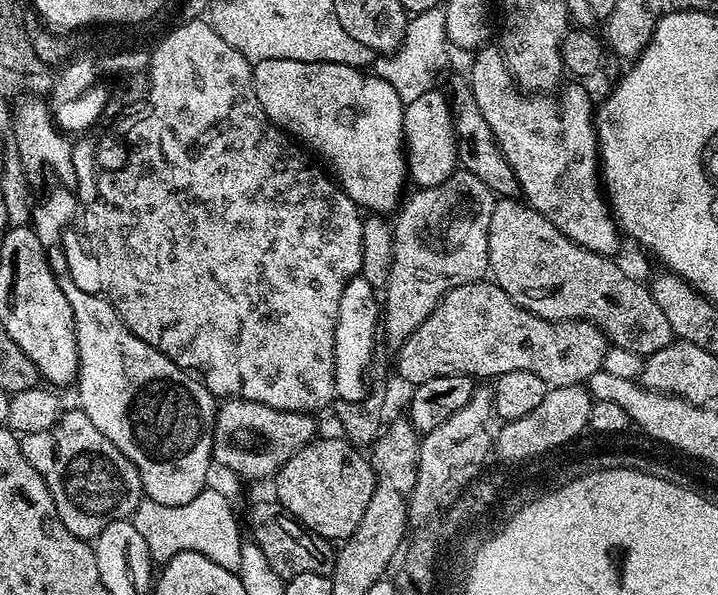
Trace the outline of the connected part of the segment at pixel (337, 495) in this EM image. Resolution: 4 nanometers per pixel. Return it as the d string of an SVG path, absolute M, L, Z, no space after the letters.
M319 437L295 452L273 477L275 497L304 527L332 542L349 539L376 490L376 472L369 457L346 438Z

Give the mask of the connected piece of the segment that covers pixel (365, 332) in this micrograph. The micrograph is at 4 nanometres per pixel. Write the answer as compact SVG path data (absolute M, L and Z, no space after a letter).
M362 275L351 279L343 290L335 326L335 390L341 401L361 402L368 394L368 368L376 352L381 314L377 289Z

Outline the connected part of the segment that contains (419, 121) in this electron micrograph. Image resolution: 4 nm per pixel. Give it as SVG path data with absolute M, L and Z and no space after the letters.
M437 90L419 95L404 105L404 146L408 162L408 175L417 189L433 188L457 171L456 131L452 121L449 97Z

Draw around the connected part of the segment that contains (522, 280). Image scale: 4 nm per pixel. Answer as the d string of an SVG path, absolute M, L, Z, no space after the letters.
M497 199L490 214L488 271L494 283L515 304L547 320L588 320L597 324L613 345L634 350L639 356L647 358L672 343L672 327L670 322L666 322L666 314L662 314L658 302L654 302L651 287L647 283L639 284L630 273L623 272L616 262L611 256L591 252L578 246L578 242L566 238L566 234L562 234L554 222L538 214L538 210L531 208L523 199Z

